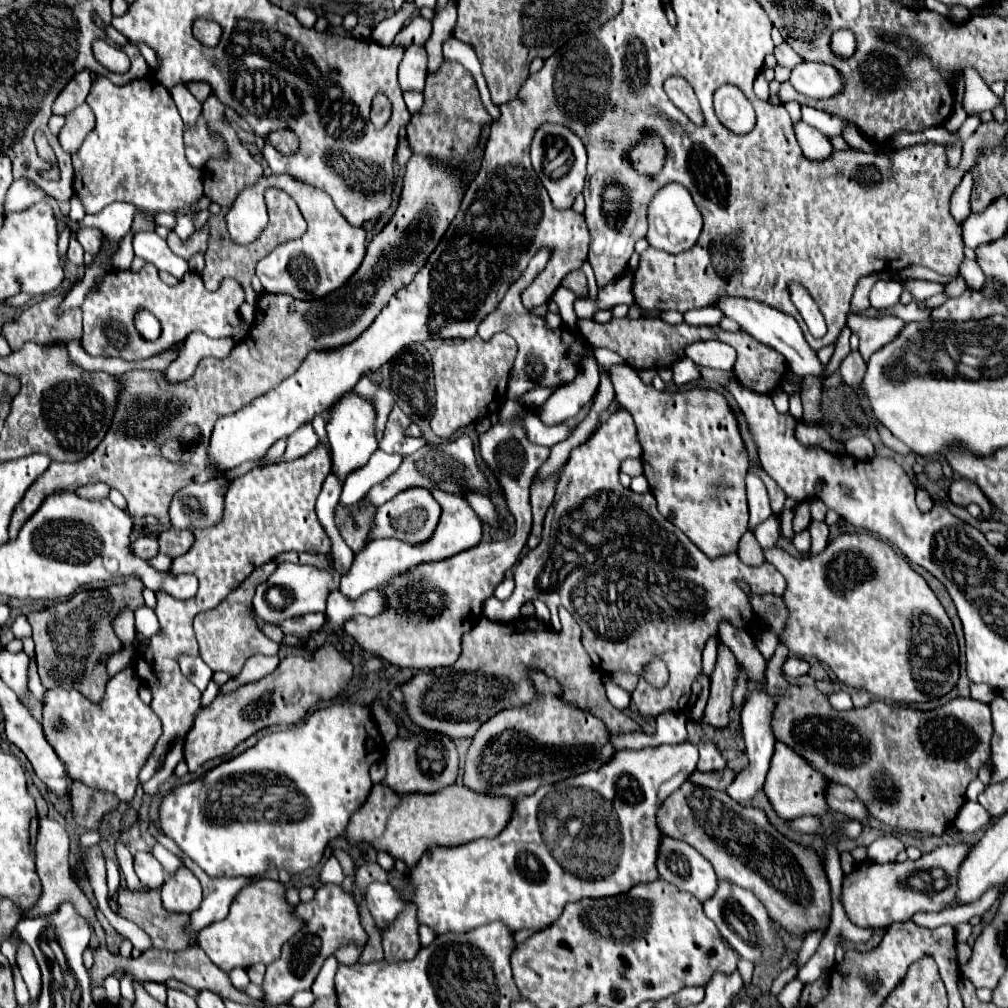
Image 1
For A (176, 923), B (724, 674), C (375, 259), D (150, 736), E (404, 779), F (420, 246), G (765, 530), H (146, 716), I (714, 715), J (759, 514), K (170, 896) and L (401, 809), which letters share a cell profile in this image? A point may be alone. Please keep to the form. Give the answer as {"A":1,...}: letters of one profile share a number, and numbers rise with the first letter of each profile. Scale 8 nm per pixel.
{"A":1,"B":2,"C":3,"D":4,"E":5,"F":3,"G":6,"H":4,"I":2,"J":7,"K":8,"L":9}

